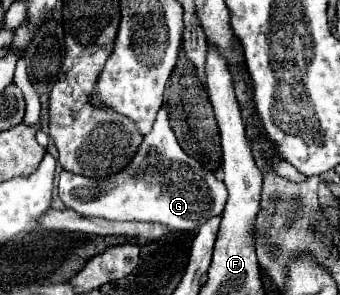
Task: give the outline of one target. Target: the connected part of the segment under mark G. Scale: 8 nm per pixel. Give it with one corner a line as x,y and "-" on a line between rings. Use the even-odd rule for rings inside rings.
162,104
162,108
156,114
156,122
150,130
150,134
144,136
144,142
140,146
140,150
136,152
136,156
132,158
132,162
128,164
126,170
118,172
116,176
110,176
106,180
90,180
72,172
62,170
60,172
60,180
58,180
58,196
60,200
76,210
78,214
84,216
102,216
108,220
138,220
138,222
158,222
164,224
172,230
184,230
184,232
192,232
198,230
198,226
202,226
206,220
220,216
224,206
226,206
226,198
228,192
224,190
224,182
218,180
214,176
214,172
206,170
198,160
190,158
178,144
172,128
170,128
170,106

